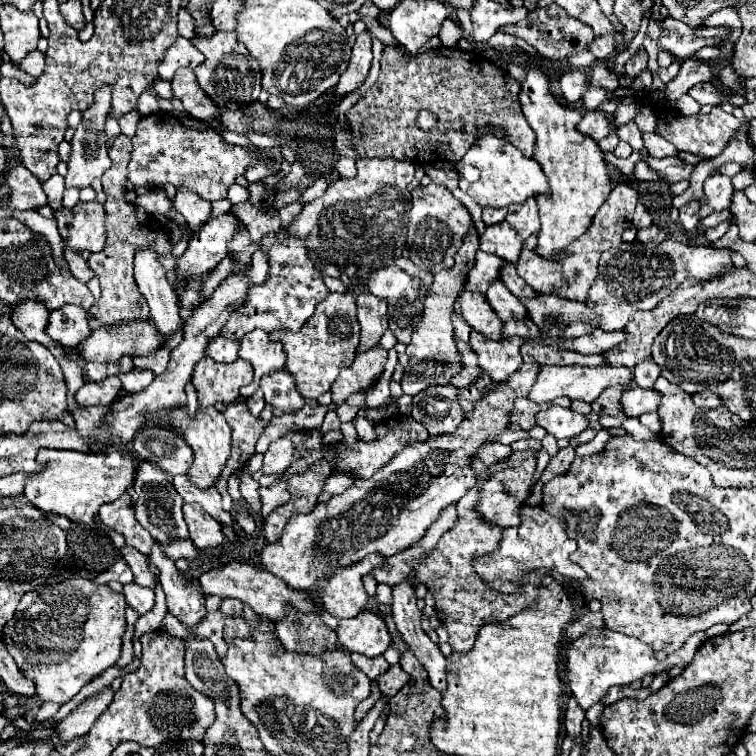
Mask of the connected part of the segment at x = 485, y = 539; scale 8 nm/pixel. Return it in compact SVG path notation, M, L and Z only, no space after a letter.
M471 488L459 502L459 522L441 536L431 556L423 562L415 562L415 578L417 582L425 584L433 590L435 596L435 612L441 624L449 632L449 644L455 652L467 652L473 648L477 632L489 624L489 622L505 622L517 612L529 610L533 600L527 594L501 594L493 588L489 588L475 572L473 572L473 560L477 556L489 556L489 552L497 550L497 544L501 542L501 528L487 526L485 520L481 520L481 514L477 512L477 504L481 498L481 488Z

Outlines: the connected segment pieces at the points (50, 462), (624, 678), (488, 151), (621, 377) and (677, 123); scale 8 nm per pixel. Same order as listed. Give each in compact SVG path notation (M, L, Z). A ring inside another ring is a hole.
M41 450L37 456L45 468L27 480L23 496L43 512L63 514L73 522L85 524L89 528L97 528L95 516L99 508L107 502L117 500L133 488L133 476L137 474L139 458L129 450L111 452L69 452L69 450Z
M589 630L585 636L571 642L567 648L567 682L569 690L583 710L601 702L609 688L627 686L643 680L647 674L657 674L659 660L655 652L641 640L613 630Z
M493 134L481 136L471 146L471 150L463 156L463 160L457 162L457 172L459 172L459 188L483 208L485 206L507 208L511 204L525 204L529 196L549 194L549 184L541 166L533 158L523 156L517 148L513 148L513 144Z
M543 366L539 372L539 378L531 390L531 396L535 402L551 402L561 396L569 396L571 400L585 400L593 402L605 388L619 386L619 384L631 384L631 370L625 366Z
M715 106L715 118L711 116L675 116L671 122L667 116L661 116L657 122L657 134L661 134L663 138L667 138L669 142L673 142L673 146L677 150L685 150L691 154L699 154L703 158L715 158L719 156L725 146L739 134L741 130L741 120L737 120L733 114L723 112L719 106Z

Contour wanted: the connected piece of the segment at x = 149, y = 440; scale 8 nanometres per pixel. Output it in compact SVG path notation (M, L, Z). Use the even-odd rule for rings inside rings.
M151 426L139 432L133 440L133 452L169 474L185 474L193 464L193 450L169 426Z

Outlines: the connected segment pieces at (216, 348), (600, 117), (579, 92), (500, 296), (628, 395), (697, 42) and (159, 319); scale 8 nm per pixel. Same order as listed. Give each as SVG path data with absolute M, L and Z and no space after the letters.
M223 336L211 340L207 346L207 356L211 356L217 362L233 362L239 358L237 352L239 352L239 342Z
M587 110L583 120L577 124L577 128L579 128L579 132L583 132L599 142L611 134L613 124L611 124L609 116L603 114L601 110Z
M569 70L561 76L561 94L571 104L579 102L587 88L589 88L589 78L587 78L587 72L583 70Z
M499 280L489 286L489 292L485 296L487 296L491 308L497 312L497 316L503 322L509 322L509 320L527 320L527 308L523 306L523 302L517 296L513 296L505 288L505 284L501 284Z
M633 386L623 392L621 406L627 416L641 416L645 412L657 412L659 408L659 392L655 390L643 390L639 386Z
M669 16L661 22L659 48L669 52L675 60L685 60L703 46L717 46L727 36L729 30L725 28L689 28L681 20Z
M141 250L135 254L135 280L151 308L151 322L163 336L173 336L183 330L181 306L175 290L165 278L165 270L159 264L153 250Z

